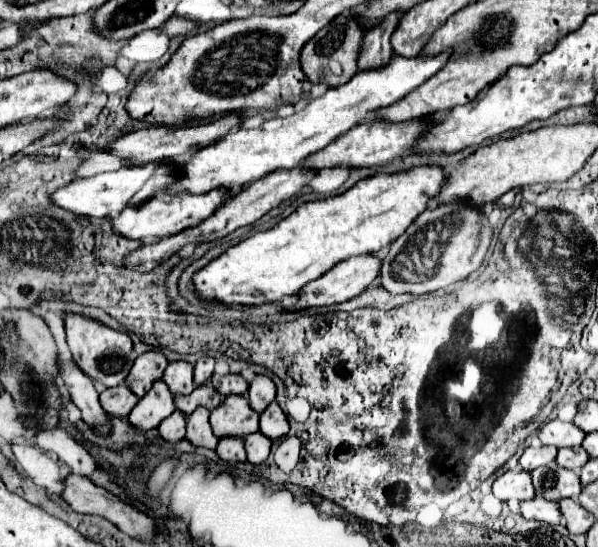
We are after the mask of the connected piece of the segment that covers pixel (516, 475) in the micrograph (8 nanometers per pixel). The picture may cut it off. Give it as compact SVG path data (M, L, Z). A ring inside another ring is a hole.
M520 467L516 469L508 469L506 473L502 473L494 485L492 485L494 495L500 501L526 501L526 499L534 499L534 485L530 479L528 471L522 471Z

